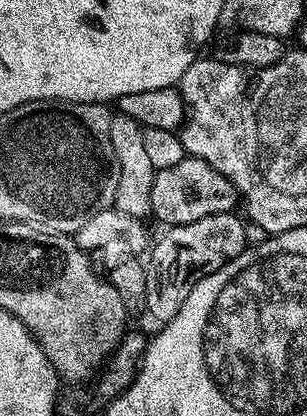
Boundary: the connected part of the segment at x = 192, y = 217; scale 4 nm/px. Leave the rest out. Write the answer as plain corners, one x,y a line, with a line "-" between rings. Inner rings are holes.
186,155
183,162
170,168
159,168
153,173
151,186
151,216
162,220
165,226
199,222
199,218
207,218
211,214
233,212
238,207
237,188
215,166
206,160

